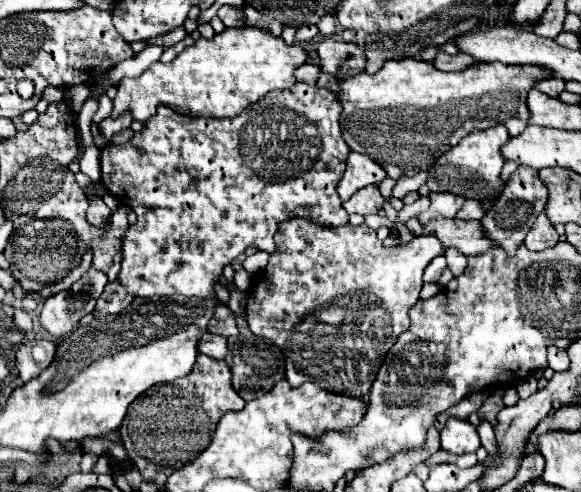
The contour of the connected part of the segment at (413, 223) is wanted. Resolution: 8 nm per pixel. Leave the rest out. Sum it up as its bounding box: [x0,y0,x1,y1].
[404,216,494,256]

